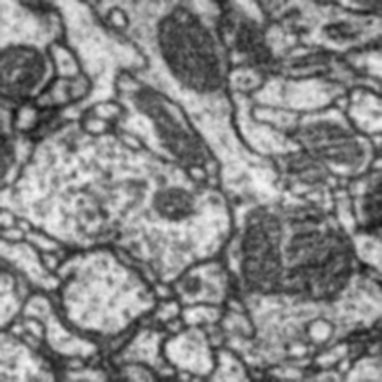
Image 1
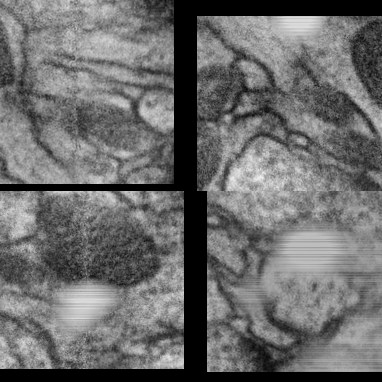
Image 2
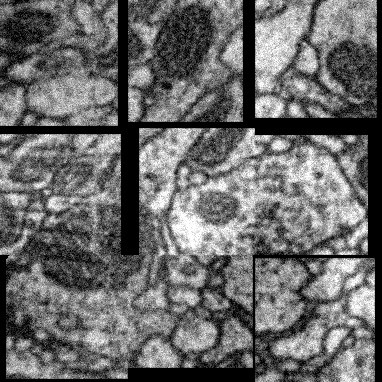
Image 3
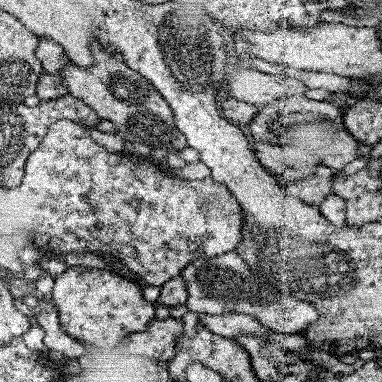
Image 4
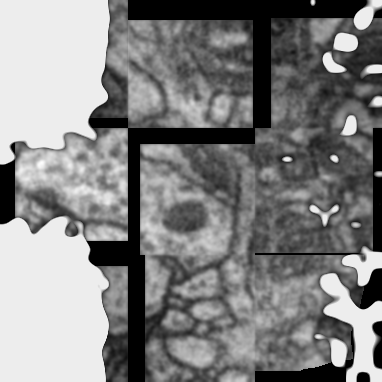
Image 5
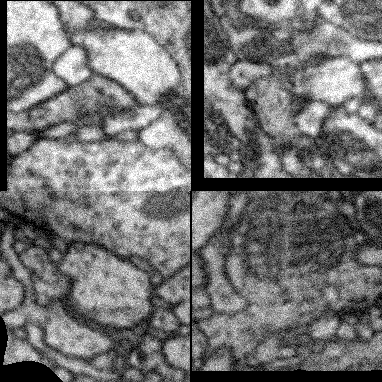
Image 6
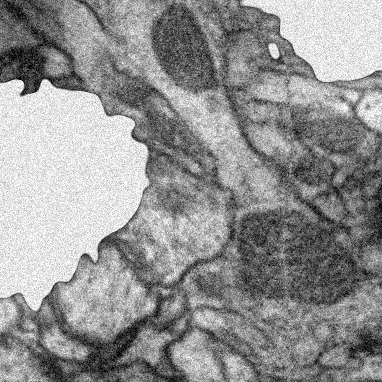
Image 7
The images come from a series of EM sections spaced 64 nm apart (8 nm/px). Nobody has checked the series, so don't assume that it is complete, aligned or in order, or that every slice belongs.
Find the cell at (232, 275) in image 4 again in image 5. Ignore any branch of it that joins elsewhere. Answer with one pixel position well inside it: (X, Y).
(206, 284)

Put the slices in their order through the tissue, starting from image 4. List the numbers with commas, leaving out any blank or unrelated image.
4, 2, 7, 1, 3, 6, 5

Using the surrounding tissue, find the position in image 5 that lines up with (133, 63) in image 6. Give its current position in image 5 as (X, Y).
(123, 56)

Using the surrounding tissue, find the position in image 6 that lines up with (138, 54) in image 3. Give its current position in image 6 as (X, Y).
(251, 48)

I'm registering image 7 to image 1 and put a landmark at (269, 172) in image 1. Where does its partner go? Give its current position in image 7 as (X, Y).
(274, 173)

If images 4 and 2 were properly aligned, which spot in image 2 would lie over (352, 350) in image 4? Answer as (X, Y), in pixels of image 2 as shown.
(154, 336)

